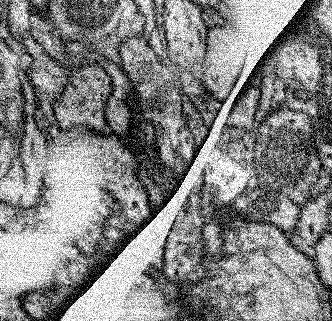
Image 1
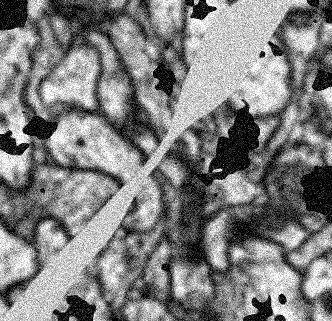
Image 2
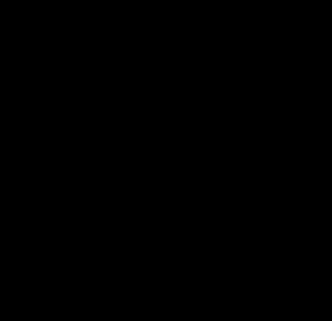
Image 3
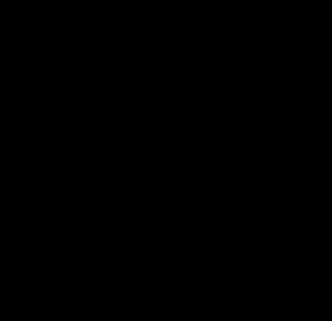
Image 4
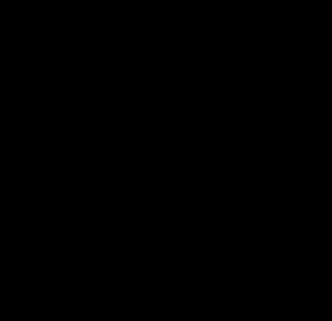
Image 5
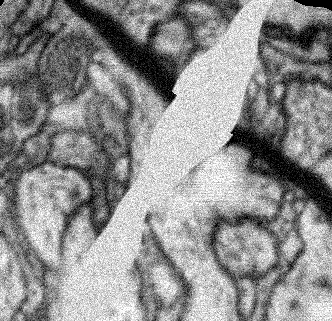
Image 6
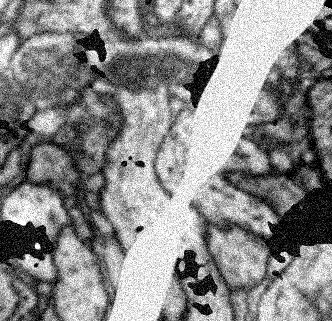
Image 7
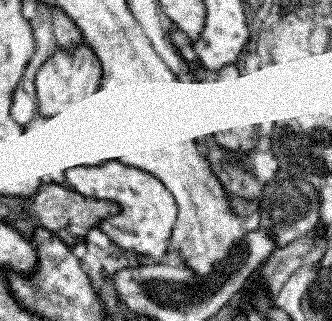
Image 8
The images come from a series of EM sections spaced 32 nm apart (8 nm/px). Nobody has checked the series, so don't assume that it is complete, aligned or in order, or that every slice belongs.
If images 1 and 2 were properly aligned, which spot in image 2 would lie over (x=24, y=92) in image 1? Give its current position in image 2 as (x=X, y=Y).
(x=19, y=68)

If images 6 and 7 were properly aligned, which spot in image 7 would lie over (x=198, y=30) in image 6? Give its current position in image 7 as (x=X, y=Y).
(x=221, y=25)

